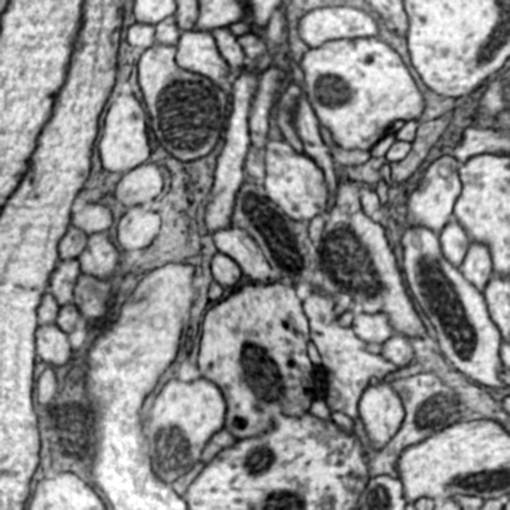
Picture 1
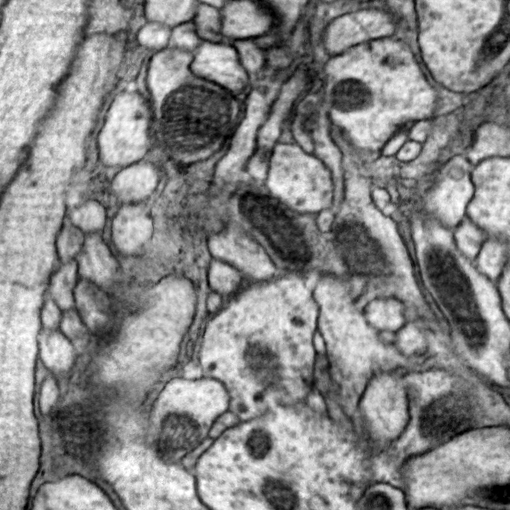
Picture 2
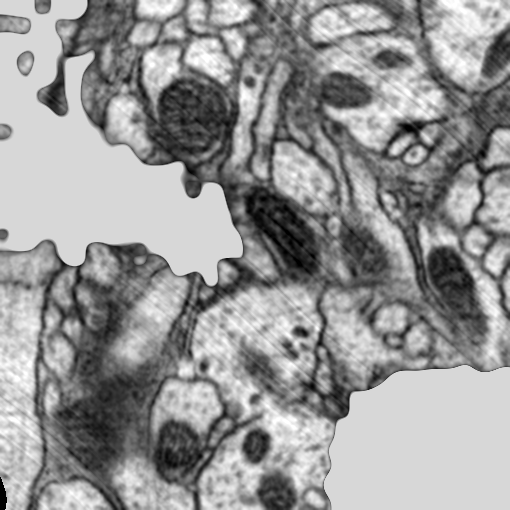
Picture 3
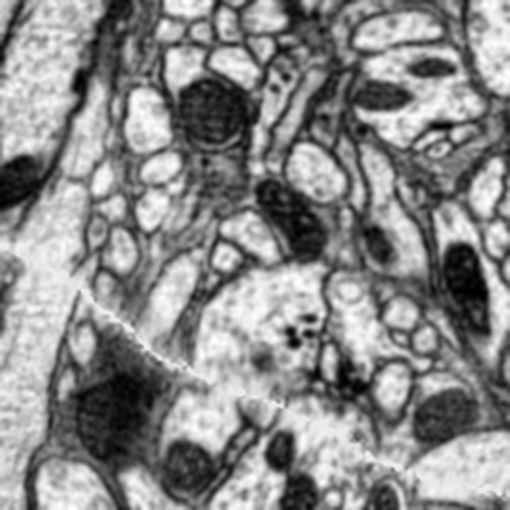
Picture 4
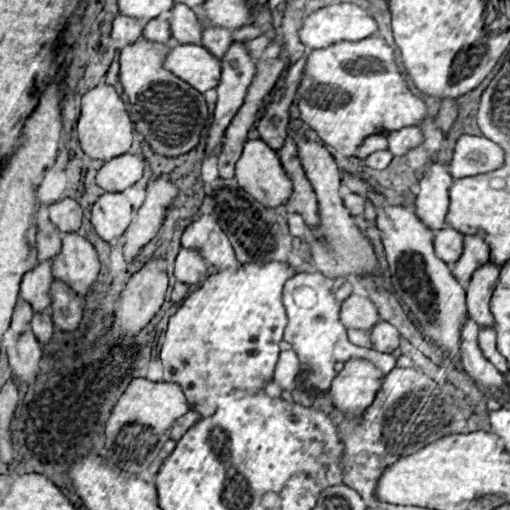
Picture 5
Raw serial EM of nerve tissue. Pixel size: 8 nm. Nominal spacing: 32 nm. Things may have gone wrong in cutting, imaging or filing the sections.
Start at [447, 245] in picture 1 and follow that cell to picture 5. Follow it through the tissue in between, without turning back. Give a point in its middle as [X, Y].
[449, 243]

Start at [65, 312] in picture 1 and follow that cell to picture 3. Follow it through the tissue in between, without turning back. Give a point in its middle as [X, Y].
[73, 327]

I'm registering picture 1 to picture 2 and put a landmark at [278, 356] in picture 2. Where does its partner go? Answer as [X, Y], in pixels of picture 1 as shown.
[275, 362]

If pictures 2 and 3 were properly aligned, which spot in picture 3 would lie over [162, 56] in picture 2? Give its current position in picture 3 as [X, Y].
[152, 54]

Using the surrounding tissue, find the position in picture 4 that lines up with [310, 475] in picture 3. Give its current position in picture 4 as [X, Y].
[330, 475]

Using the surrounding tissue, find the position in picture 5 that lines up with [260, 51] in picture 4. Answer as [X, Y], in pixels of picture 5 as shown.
[215, 49]

